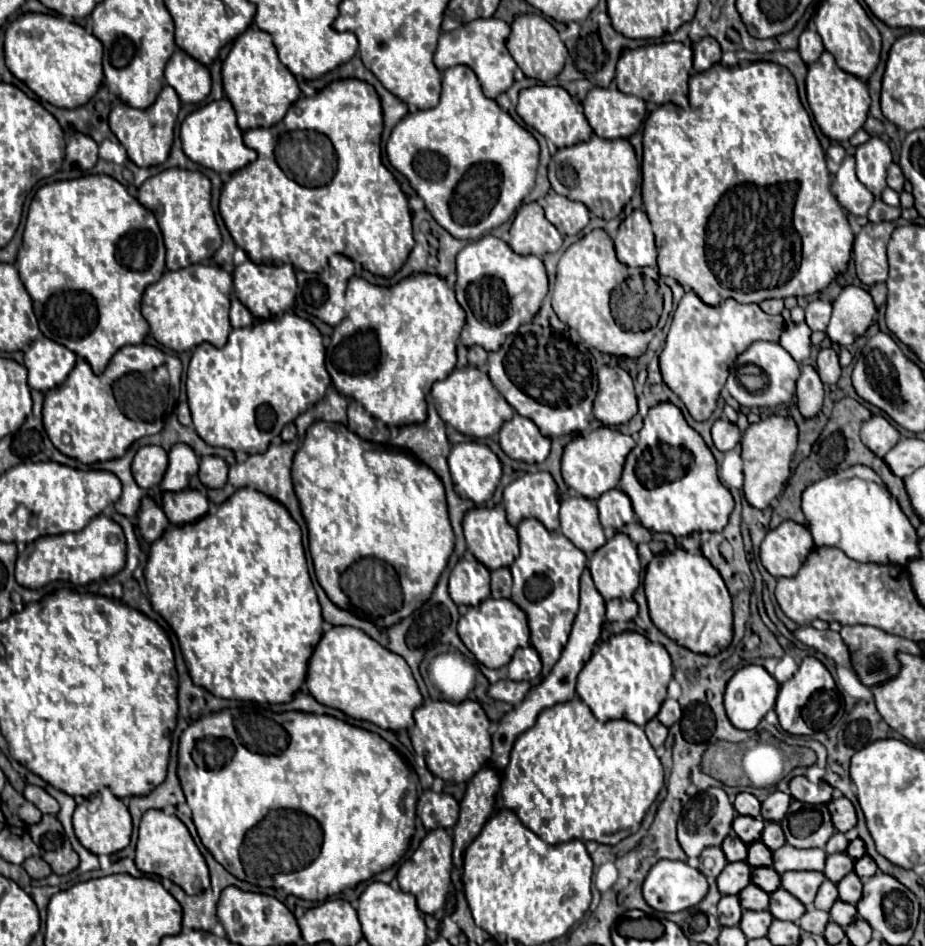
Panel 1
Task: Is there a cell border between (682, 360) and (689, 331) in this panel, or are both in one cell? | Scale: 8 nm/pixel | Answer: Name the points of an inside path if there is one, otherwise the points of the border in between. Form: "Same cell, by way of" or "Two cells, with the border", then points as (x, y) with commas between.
Same cell, by way of (685, 361)

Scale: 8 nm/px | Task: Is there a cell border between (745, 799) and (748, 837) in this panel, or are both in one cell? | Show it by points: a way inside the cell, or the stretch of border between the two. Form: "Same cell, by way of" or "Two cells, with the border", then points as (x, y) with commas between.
Two cells, with the border (737, 814), (753, 816), (753, 818), (762, 818)

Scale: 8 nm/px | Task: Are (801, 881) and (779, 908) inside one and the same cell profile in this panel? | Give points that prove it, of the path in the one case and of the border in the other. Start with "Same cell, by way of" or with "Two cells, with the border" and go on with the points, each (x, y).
Two cells, with the border (781, 887), (785, 888), (787, 892), (793, 894), (795, 898), (798, 898), (806, 907), (808, 907)

